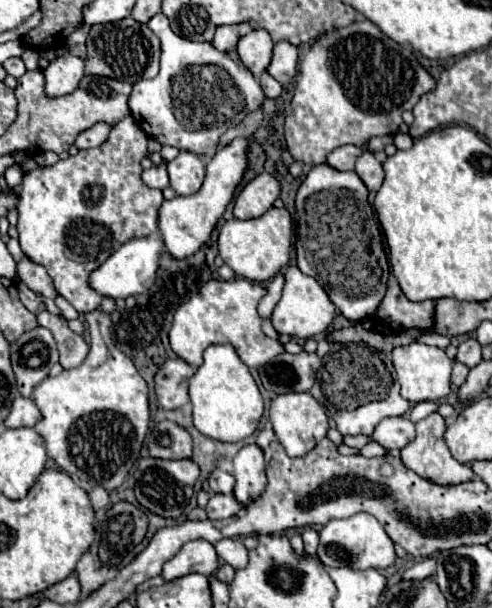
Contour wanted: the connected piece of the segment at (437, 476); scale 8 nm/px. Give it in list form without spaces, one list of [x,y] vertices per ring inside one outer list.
[[[432,413],[426,419],[418,421],[416,423],[416,439],[402,449],[404,465],[408,469],[412,469],[414,473],[418,473],[420,477],[430,479],[440,485],[458,485],[458,483],[474,479],[474,471],[468,465],[464,465],[452,457],[452,453],[444,441],[444,433],[446,433],[446,421],[442,419],[440,413]]]

